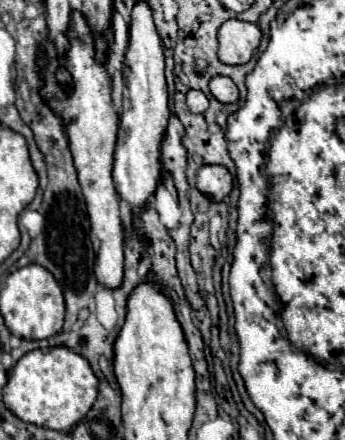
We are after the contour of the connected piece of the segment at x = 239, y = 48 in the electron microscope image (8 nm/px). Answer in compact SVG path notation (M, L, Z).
M228 19L218 29L218 59L228 65L248 63L260 39L262 33L256 23Z

